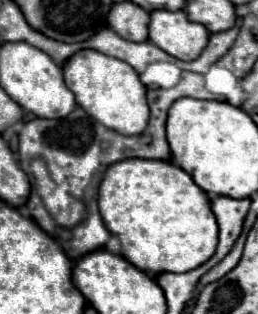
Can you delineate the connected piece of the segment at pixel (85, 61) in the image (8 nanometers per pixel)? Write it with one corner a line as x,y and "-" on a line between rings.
80,50
64,64
64,82
74,92
76,102
84,112
106,128
124,136
134,136
142,134
148,126
150,110
146,104
146,86
130,64
110,58
98,50

